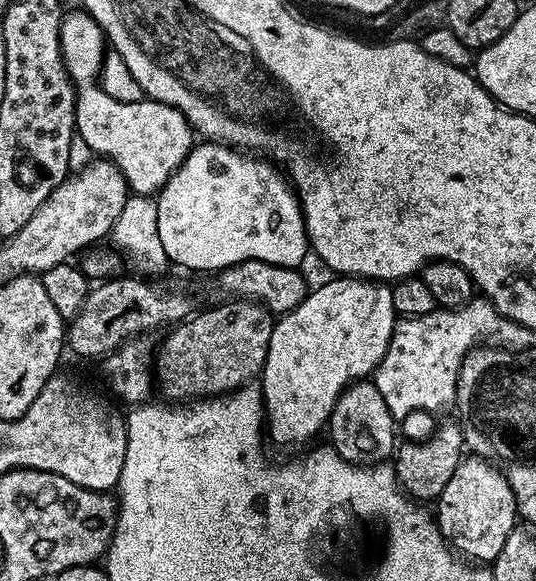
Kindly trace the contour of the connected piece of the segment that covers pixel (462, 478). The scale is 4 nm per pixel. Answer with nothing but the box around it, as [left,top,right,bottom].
[436,455,519,563]

